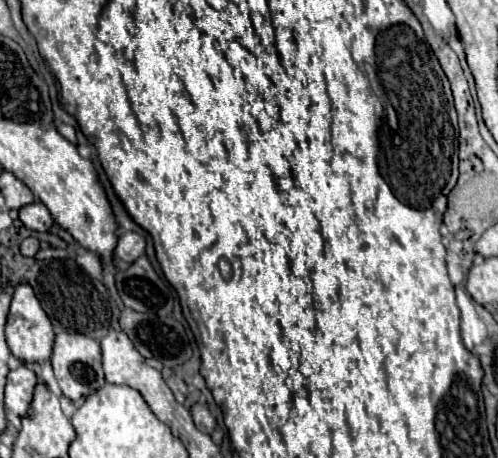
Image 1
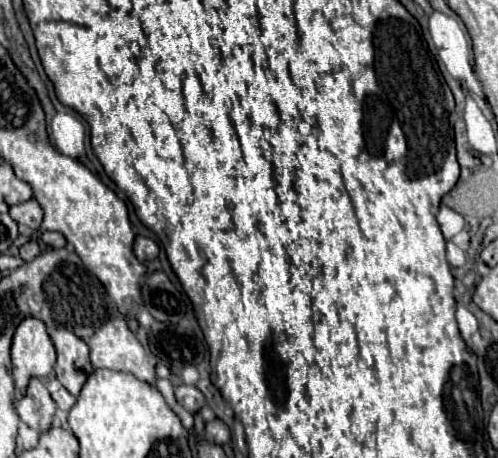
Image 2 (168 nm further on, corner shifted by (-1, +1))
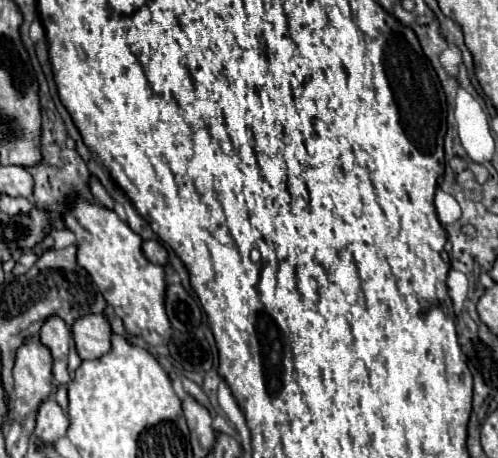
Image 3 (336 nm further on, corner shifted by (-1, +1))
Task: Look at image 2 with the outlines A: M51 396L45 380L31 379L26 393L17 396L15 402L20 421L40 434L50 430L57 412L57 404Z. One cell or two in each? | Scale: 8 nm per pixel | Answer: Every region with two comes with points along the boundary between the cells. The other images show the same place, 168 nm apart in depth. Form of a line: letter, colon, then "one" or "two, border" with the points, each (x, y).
A: one

